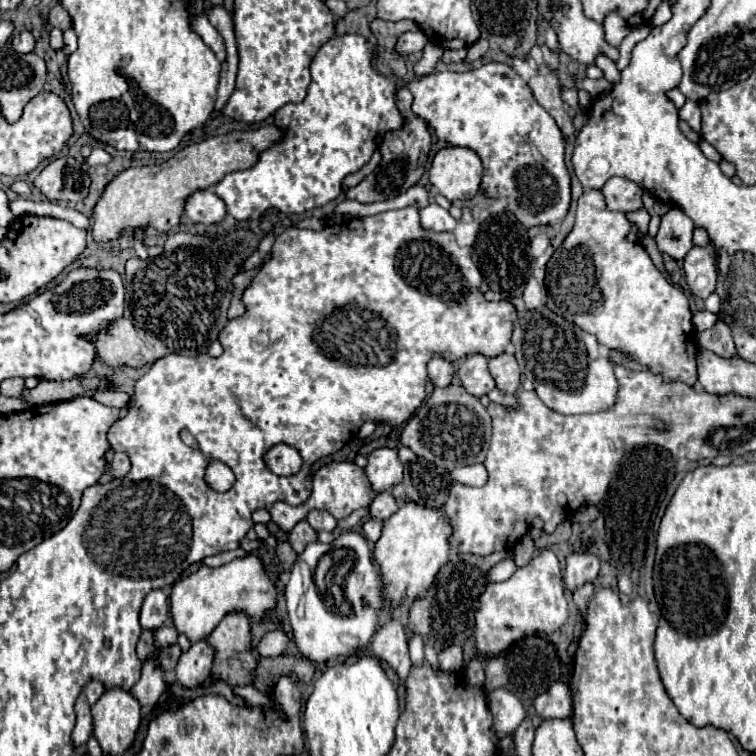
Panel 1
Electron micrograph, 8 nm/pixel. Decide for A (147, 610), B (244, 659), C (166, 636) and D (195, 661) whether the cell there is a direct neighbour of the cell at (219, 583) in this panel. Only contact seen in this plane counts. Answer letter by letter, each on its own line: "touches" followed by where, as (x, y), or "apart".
A: touches (168, 605)
B: touches (224, 617)
C: touches (175, 627)
D: touches (198, 641)

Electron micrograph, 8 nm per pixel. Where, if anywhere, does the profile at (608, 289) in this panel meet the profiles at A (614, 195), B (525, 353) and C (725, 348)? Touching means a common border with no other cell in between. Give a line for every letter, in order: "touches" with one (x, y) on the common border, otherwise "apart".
A: touches (607, 206)
B: touches (576, 325)
C: touches (696, 340)

